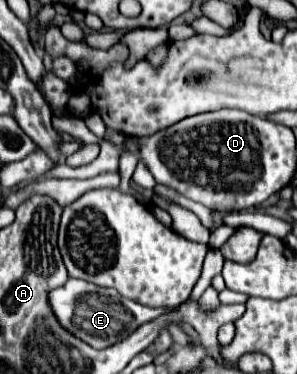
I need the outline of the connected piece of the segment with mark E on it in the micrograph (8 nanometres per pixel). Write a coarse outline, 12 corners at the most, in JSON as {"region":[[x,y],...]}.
{"region":[[69,278],[49,293],[57,319],[95,349],[175,309]]}

